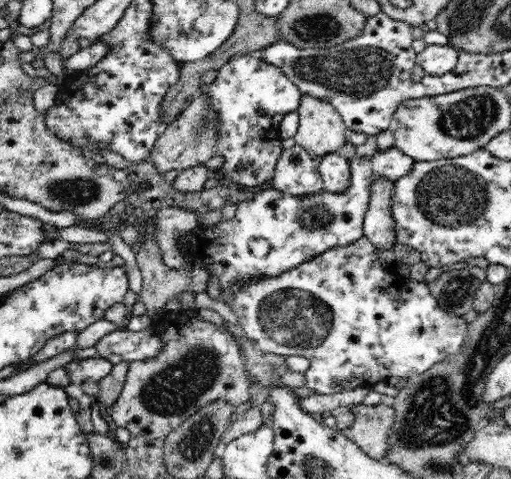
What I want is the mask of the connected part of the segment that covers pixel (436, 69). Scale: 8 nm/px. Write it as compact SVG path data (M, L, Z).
M429 45L416 55L419 64L427 75L444 75L454 71L459 59L459 50L448 45Z

